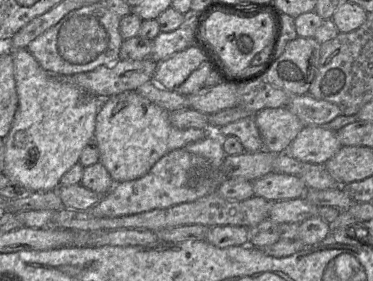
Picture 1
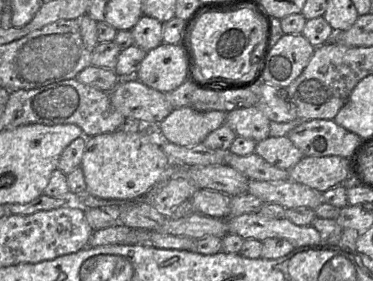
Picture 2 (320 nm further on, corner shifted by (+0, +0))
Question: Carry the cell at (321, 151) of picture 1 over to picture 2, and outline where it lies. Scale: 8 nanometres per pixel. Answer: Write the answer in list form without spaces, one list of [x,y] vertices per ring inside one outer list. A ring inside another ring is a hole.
[[[268,136],[256,143],[254,153],[269,164],[286,171],[303,158],[301,151],[287,136]]]

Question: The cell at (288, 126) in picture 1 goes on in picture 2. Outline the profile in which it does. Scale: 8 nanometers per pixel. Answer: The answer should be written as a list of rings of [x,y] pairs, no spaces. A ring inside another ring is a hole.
[[[257,106],[236,108],[226,113],[227,124],[237,136],[259,142],[270,135],[270,120]]]

